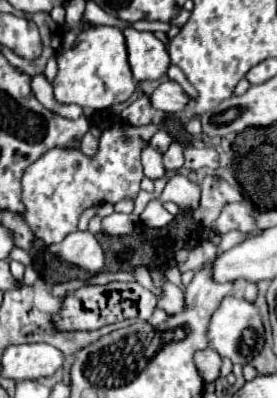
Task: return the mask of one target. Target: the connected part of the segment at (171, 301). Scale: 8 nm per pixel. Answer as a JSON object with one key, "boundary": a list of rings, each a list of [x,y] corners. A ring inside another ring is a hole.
{"boundary":[[[150,269],[150,273],[152,273],[152,279],[154,279],[154,285],[164,291],[164,295],[158,299],[160,309],[164,309],[170,315],[176,315],[176,313],[184,311],[184,291],[180,287],[172,285],[170,281],[166,281],[162,277],[160,269]]]}

